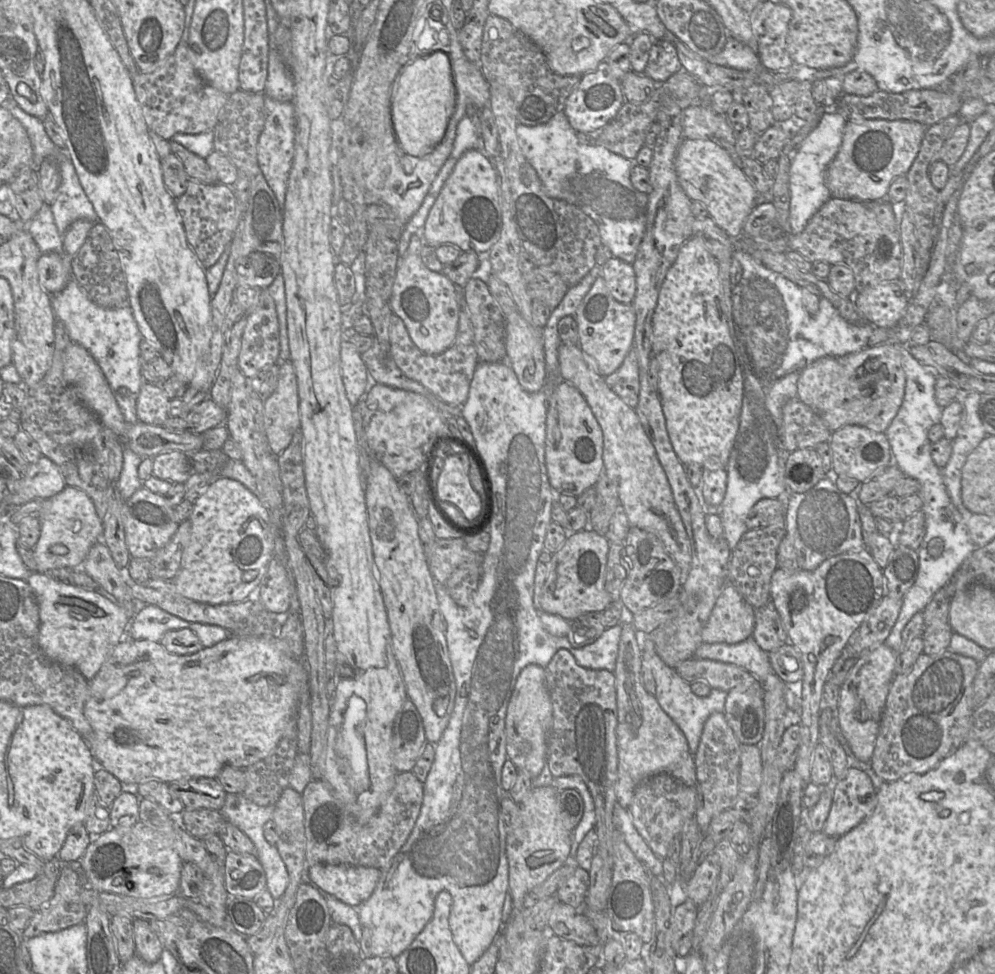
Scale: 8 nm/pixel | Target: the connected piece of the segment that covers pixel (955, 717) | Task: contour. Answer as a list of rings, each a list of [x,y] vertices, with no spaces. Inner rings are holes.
[[[946,649],[937,655],[921,653],[908,672],[894,676],[869,761],[881,779],[893,782],[926,773],[966,741],[975,710],[972,684],[978,667],[974,659]]]

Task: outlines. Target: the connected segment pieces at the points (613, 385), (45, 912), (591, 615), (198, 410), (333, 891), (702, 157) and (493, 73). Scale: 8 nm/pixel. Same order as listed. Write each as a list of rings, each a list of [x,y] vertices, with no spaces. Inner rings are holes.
[[[634,345],[620,367],[612,374],[605,376],[605,382],[629,407],[634,409],[637,406],[640,383],[637,352]]]
[[[65,864],[52,898],[41,908],[34,910],[28,926],[22,932],[22,939],[84,923],[88,908],[81,900],[83,888],[78,874],[69,864]]]
[[[588,612],[568,621],[567,638],[574,648],[593,643],[606,629],[602,624],[602,612]]]
[[[210,397],[196,405],[183,417],[186,421],[186,431],[193,434],[203,434],[205,431],[219,425],[225,425],[227,410],[218,406]]]
[[[317,863],[307,868],[306,876],[319,890],[359,908],[374,892],[381,869]]]
[[[684,139],[678,148],[674,166],[678,182],[686,195],[692,201],[703,203],[710,217],[730,237],[743,235],[745,220],[756,206],[758,192],[729,154],[710,140]]]
[[[489,15],[486,19],[480,55],[480,68],[490,89],[505,87],[515,106],[517,122],[537,126],[562,112],[565,102],[581,76],[554,73],[540,48],[515,29],[506,19]]]

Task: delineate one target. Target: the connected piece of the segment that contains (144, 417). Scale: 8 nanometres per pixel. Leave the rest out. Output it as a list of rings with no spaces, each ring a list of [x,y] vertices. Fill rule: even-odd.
[[[143,383],[136,399],[138,421],[161,426],[170,416],[169,401],[161,385]]]

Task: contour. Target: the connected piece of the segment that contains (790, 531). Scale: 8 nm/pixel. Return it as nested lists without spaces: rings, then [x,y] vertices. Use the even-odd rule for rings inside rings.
[[[826,475],[804,493],[790,493],[785,503],[786,536],[792,541],[799,569],[815,570],[823,561],[864,547],[858,501],[855,494],[845,494]]]

